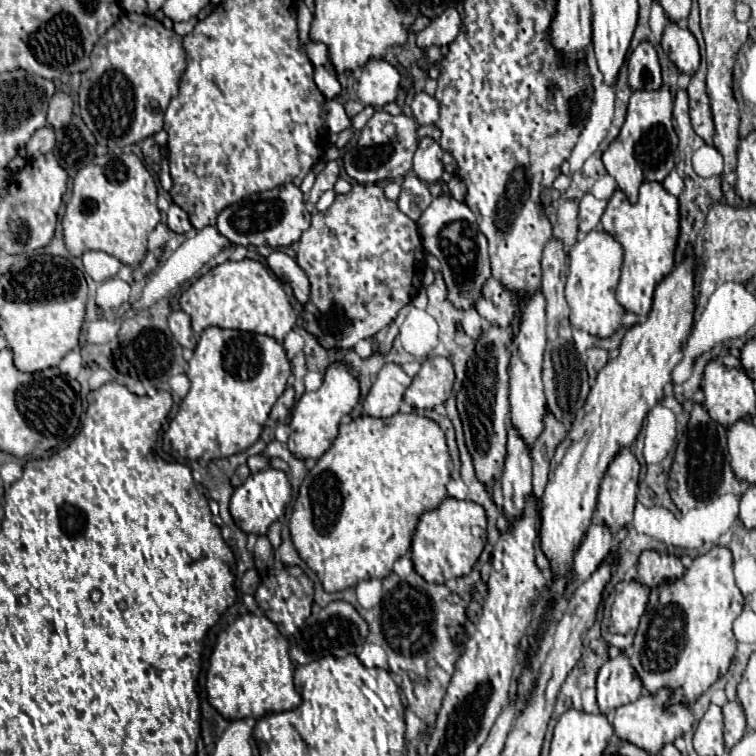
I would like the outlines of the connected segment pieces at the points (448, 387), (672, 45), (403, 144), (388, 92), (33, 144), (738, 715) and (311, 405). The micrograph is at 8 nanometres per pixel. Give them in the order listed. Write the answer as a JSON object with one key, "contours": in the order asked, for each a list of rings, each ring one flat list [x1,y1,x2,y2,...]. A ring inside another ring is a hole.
{"contours":[[[428,358,412,378,410,388,404,394,404,402,416,410,432,410,450,398,454,378,454,368,448,358]],[[670,22,662,36,662,50,682,74,688,76,696,74,700,64,700,52,698,52,696,38,690,34,690,30,684,30,678,24]],[[376,110,374,116,364,126,364,134,360,132,356,146,352,146,350,152,344,152,342,162,344,162,348,176,360,184,380,182,380,180,396,180,396,178,406,176,412,170,412,156,416,152,416,146,418,146,418,136,416,136,414,118,404,116,404,114,392,116,392,114,386,114,384,110],[388,122,392,122,396,128,394,134,390,134,390,136,384,132,384,126]],[[372,58,364,64,364,72,358,78,358,98,366,106,384,106,396,100,400,86,398,70,382,58]],[[44,126,32,134,32,138,26,146,26,158,32,160,32,158,52,152,52,150,54,150,54,130,50,126]],[[728,702,720,708,723,713,724,744,726,744,726,750,730,750,746,734,746,716,738,702]],[[334,362,326,368,324,382,318,390,304,392,304,396,296,402,290,420,290,452,298,458,320,458,338,436,338,424,344,414,350,414,352,408,360,400,360,384,350,374,350,368,344,362]]]}

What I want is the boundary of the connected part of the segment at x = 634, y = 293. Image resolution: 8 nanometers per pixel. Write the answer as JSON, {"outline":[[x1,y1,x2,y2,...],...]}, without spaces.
{"outline":[[644,182,640,186,640,198,636,204,630,204,626,194,616,190,608,200,600,224,606,234,622,244,624,250,624,264,620,284,616,288,616,300,626,312,646,318,652,308,654,288,674,268,674,250,680,232,678,198,668,194,658,182]]}

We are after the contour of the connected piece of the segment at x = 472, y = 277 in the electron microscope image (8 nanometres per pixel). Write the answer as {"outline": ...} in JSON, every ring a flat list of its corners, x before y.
{"outline":[[438,196,420,214,416,224,418,224,420,236,422,236,424,248,430,254,434,254,440,262,440,272,444,276,446,290,448,290,448,300,456,308,462,308,462,310,474,308,482,296,482,288,484,288,486,280,492,274,490,274,490,256,488,256,488,248,486,248,488,238,480,232,472,210,464,202,454,200,452,196]]}

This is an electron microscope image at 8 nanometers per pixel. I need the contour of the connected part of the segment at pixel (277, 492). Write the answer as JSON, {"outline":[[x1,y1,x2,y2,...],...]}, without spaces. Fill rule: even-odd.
{"outline":[[268,468,262,472,250,474,246,478,246,482,234,490,232,500,230,500,230,512,232,512,236,526,240,530,244,530,246,534,250,534,250,532,252,534,266,534,268,526,284,514,286,504,290,502,290,496,292,496,292,486,288,482,286,474,282,470]]}

